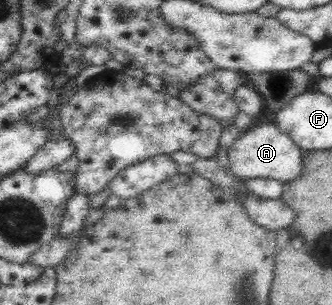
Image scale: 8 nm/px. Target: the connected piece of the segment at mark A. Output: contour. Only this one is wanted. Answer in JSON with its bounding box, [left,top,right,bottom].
[226,124,303,182]

